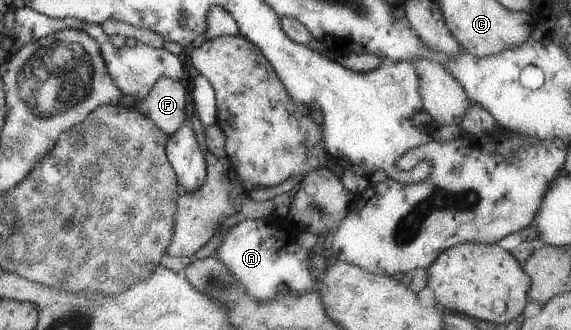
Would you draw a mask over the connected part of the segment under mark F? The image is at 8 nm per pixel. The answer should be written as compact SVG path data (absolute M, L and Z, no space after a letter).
M158 78L148 95L133 105L167 136L189 119L189 95L178 80Z

